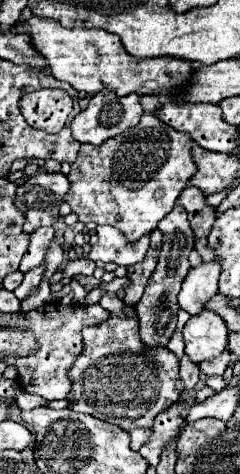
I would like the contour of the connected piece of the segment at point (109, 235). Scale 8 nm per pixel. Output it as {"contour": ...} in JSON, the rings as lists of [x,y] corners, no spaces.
{"contour":[[[98,226],[96,234],[98,234],[98,244],[92,246],[88,258],[98,264],[106,262],[114,262],[118,266],[138,264],[140,260],[144,260],[146,250],[150,246],[148,236],[140,238],[138,242],[128,242],[124,234],[114,226]]]}

